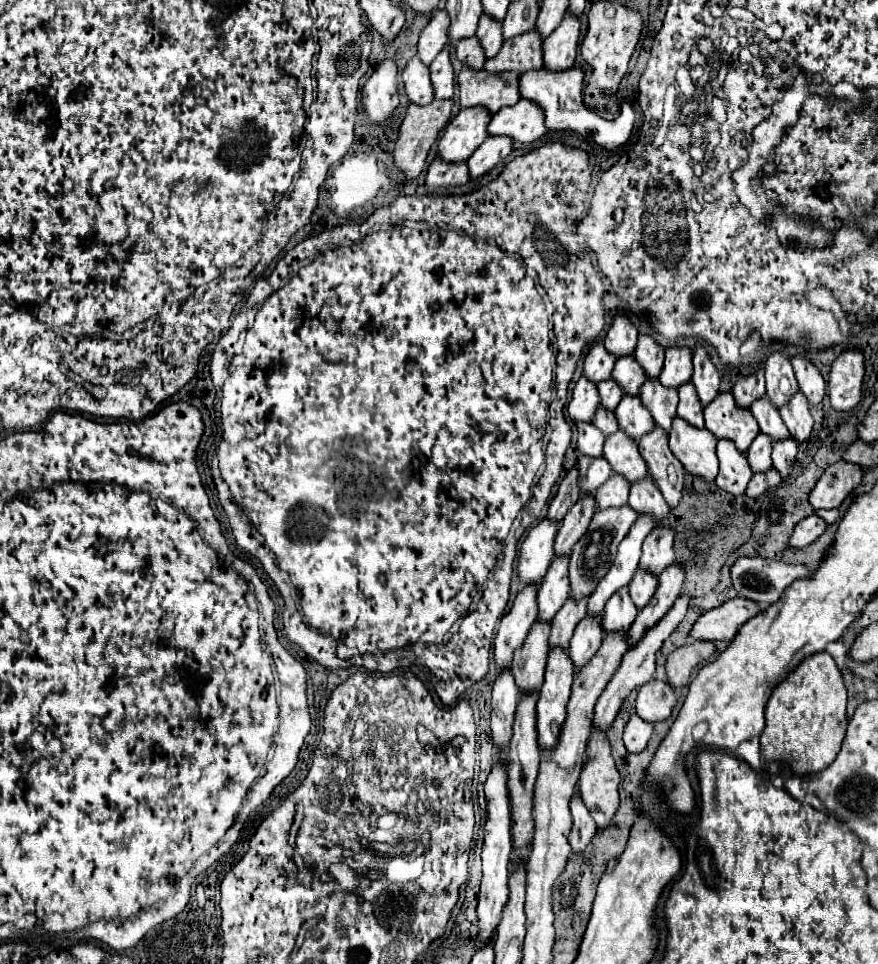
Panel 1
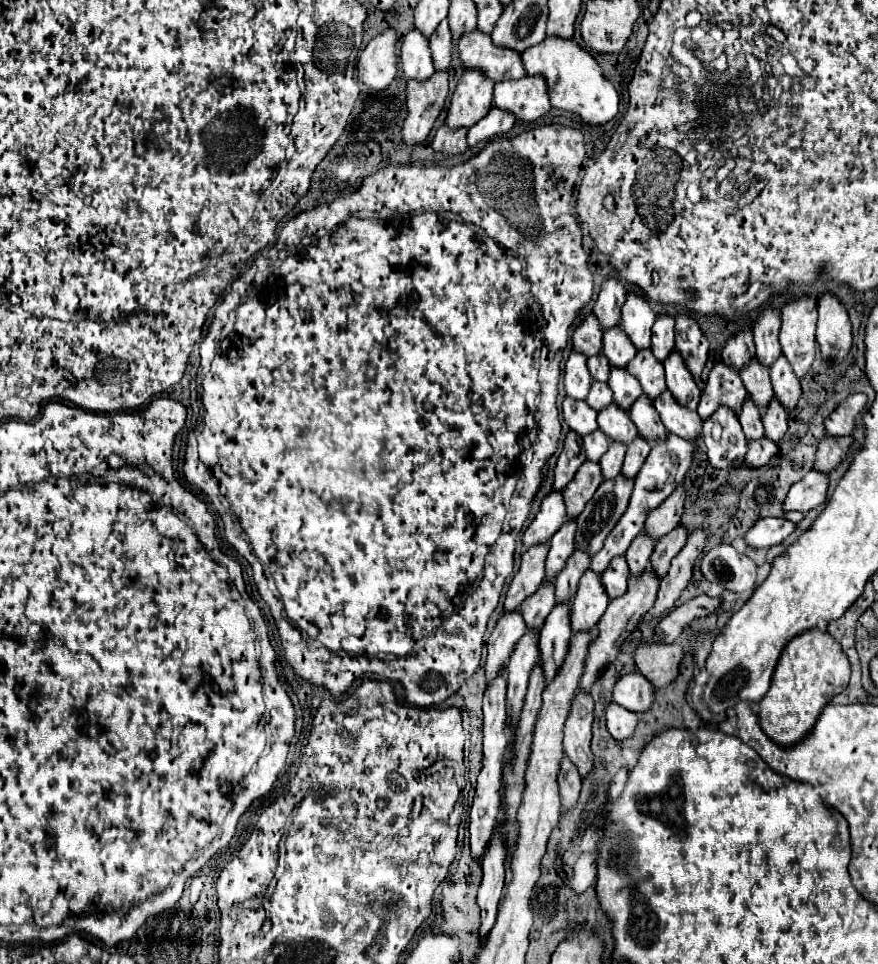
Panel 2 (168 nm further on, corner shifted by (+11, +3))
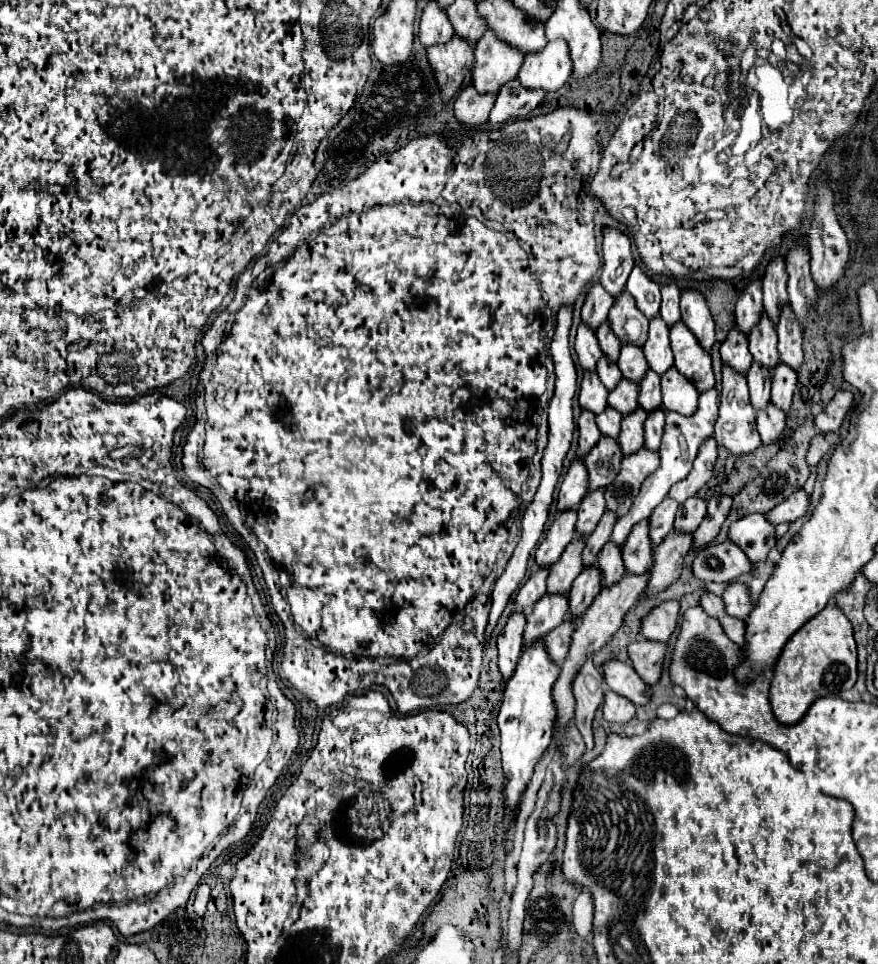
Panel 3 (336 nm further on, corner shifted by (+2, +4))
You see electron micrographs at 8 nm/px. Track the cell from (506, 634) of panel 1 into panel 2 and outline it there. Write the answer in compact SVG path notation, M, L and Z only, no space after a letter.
M532 547L522 555L522 565L514 575L506 593L504 613L514 613L524 599L528 599L530 595L534 595L534 591L538 591L542 583L544 559L546 559L546 547Z

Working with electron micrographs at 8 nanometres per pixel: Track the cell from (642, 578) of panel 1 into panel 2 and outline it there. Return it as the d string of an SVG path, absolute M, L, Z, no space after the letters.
M642 531L642 535L638 535L638 539L634 539L634 543L630 545L630 551L626 551L626 555L624 555L632 577L640 577L646 571L652 549L654 549L654 543L650 543L650 539L646 539L646 533Z

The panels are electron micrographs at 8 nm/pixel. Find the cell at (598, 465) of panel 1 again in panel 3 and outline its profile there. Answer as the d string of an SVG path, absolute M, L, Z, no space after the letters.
M607 406L607 408L597 416L597 426L599 426L601 434L617 438L617 436L619 436L619 428L621 428L621 418L623 418L623 416L621 416L615 408Z

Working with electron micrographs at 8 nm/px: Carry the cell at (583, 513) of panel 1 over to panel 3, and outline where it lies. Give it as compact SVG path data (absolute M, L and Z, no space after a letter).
M601 436L595 448L585 456L587 468L589 468L589 490L595 490L599 486L609 486L609 482L615 480L619 474L623 460L621 446L615 438Z

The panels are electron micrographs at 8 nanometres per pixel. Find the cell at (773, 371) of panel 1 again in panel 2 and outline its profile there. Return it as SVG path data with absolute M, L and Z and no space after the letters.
M766 309L754 323L754 343L756 343L756 359L764 367L772 367L774 361L780 357L780 315L774 309Z

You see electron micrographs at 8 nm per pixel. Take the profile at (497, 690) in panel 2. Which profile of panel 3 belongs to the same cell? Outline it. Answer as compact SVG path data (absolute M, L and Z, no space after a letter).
M513 610L509 614L509 620L501 634L497 636L497 648L499 648L499 670L507 682L515 670L515 662L519 660L521 648L523 648L523 630L525 630L525 612Z

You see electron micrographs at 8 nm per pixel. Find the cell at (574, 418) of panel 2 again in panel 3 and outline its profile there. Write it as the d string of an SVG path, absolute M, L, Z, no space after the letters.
M585 372L581 390L579 390L579 406L585 410L591 410L593 414L601 414L607 406L607 388L599 380L597 372Z

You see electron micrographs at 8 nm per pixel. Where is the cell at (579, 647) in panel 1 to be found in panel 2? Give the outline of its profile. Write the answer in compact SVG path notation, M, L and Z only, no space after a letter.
M586 571L578 583L578 591L572 599L572 611L570 611L570 627L572 633L590 633L596 629L598 619L608 607L606 591L600 583L600 577L592 571Z

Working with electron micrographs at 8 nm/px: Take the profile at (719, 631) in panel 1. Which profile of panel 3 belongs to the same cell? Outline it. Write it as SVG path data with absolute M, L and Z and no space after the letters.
M669 600L655 606L647 616L641 620L641 636L655 642L667 642L673 630L677 628L679 616L679 602Z

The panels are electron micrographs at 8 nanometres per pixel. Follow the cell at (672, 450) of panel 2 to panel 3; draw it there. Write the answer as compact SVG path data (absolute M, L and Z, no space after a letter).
M709 388L705 392L699 394L699 406L695 410L695 414L691 416L683 416L679 412L667 412L667 422L665 422L665 434L663 434L663 440L661 440L661 448L659 448L659 454L661 454L661 466L641 484L641 490L631 506L631 510L621 516L613 528L613 534L611 534L611 542L615 544L623 544L627 540L627 534L631 532L631 526L643 518L649 518L651 516L651 510L655 510L655 506L669 494L671 486L679 480L683 480L689 472L691 472L691 466L693 466L693 460L695 460L695 454L699 452L699 446L703 444L705 438L711 436L713 432L713 426L715 426L715 420L717 420L717 410L719 410L719 400L717 400L717 390L715 388Z

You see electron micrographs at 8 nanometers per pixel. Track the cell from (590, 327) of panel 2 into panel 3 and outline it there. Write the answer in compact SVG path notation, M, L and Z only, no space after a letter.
M597 282L593 284L587 294L585 294L585 302L581 308L581 318L583 322L587 322L593 328L599 328L599 324L603 324L603 320L607 320L609 308L613 306L615 298Z

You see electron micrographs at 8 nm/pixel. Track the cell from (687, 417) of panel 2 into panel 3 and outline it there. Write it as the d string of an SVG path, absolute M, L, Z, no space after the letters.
M671 366L661 376L661 392L665 410L675 410L679 414L693 414L697 406L697 388L691 384L675 366Z

